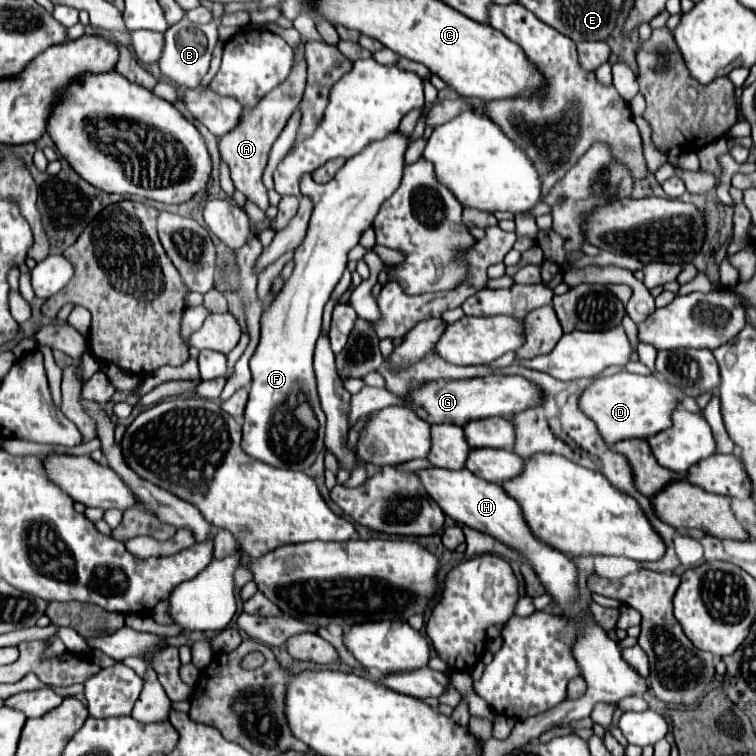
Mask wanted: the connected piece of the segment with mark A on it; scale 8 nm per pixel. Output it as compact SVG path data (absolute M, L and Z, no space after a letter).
M302 39L294 47L294 65L292 65L292 73L288 75L288 81L284 81L284 85L278 85L276 89L266 93L260 99L260 105L256 105L256 109L242 109L240 125L232 129L232 133L220 139L220 155L230 167L234 187L242 191L250 201L254 201L260 209L268 209L270 205L266 187L262 183L262 171L266 167L268 153L272 149L272 143L278 139L284 125L288 123L290 115L298 107L304 93L304 85L306 85L306 61L304 61L304 39Z

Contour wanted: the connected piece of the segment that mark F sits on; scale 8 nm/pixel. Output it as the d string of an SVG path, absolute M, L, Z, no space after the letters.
M392 131L388 137L372 141L372 145L368 145L368 149L362 149L360 155L350 157L332 181L316 185L310 173L304 173L304 177L300 179L302 193L312 197L314 201L314 213L310 219L308 235L302 241L302 245L294 251L294 271L290 279L284 283L284 289L276 293L272 303L262 313L262 337L256 347L256 353L250 359L252 387L244 413L242 447L254 459L276 465L280 469L306 471L316 461L318 453L324 451L324 411L320 409L320 399L316 393L316 375L312 369L314 345L322 331L322 309L346 269L348 251L372 225L380 205L398 189L402 181L404 153L408 149L408 141L410 139L400 131Z

